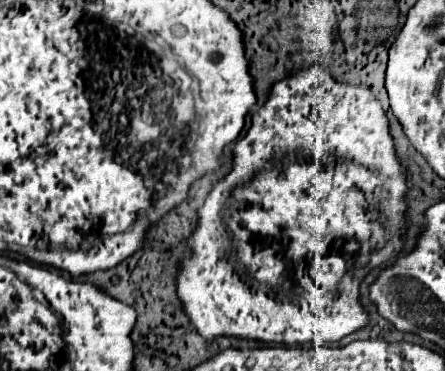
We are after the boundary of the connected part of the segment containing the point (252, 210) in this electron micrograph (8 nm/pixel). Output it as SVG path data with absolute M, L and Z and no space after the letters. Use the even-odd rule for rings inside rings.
M314 64L314 66L310 66L310 68L308 68L308 70L302 70L302 72L296 72L296 76L292 76L292 78L284 78L284 80L280 80L280 82L276 82L276 84L274 84L274 86L272 86L272 90L270 90L270 98L268 98L268 102L266 102L266 104L264 104L264 106L262 106L262 108L258 108L258 110L256 110L256 114L254 114L254 124L252 124L252 128L250 128L250 130L248 130L248 134L246 134L246 136L244 136L244 138L242 138L242 140L238 140L238 141L237 141L237 143L236 143L236 145L235 145L235 147L234 147L234 148L233 148L233 168L232 168L232 172L230 172L230 174L228 174L228 176L226 176L226 177L225 177L225 178L223 178L223 179L222 179L222 180L220 180L220 181L219 181L219 182L218 182L218 183L217 183L217 184L216 184L216 185L215 185L215 186L214 186L214 187L213 187L213 189L212 189L212 191L211 191L211 192L210 192L210 194L209 194L209 195L208 195L208 196L207 196L207 198L206 198L206 199L205 199L205 202L204 202L204 204L203 204L203 206L202 206L202 207L201 207L201 208L200 208L200 209L199 209L199 210L198 210L198 230L196 230L196 234L194 234L194 236L192 236L192 240L190 240L190 246L192 246L192 252L194 252L194 256L190 256L190 258L188 258L188 260L186 260L186 262L184 262L184 266L182 266L182 270L180 270L180 274L178 274L178 296L180 296L180 300L182 300L182 304L184 304L184 310L186 310L186 314L188 314L188 316L190 316L190 320L192 320L192 322L194 322L194 326L196 326L196 328L198 328L198 332L200 332L200 334L202 334L202 336L204 336L204 338L216 338L216 336L238 336L238 338L254 338L254 340L262 340L262 342L266 342L266 343L276 343L276 344L282 344L282 345L286 345L286 346L288 346L288 347L293 347L293 346L296 346L296 345L302 345L302 346L303 346L303 345L312 345L312 346L324 346L324 345L327 345L327 343L334 343L334 342L336 342L336 340L340 340L340 338L344 338L344 336L348 336L348 334L350 334L350 332L354 332L354 330L358 330L358 328L362 328L362 326L366 326L366 324L368 324L368 312L366 312L366 310L364 310L364 308L362 308L362 304L361 304L361 303L360 303L360 301L359 301L359 294L360 294L360 293L359 293L359 285L360 285L360 284L359 284L359 283L360 283L360 281L361 281L361 280L362 280L362 279L363 279L363 277L361 277L361 274L360 274L360 273L361 273L361 268L362 268L362 267L361 267L361 266L363 266L363 265L365 265L365 269L366 269L366 268L367 268L367 267L368 267L368 270L371 270L371 269L373 269L373 268L375 268L375 267L377 267L377 266L380 266L380 267L382 267L382 266L384 266L384 265L385 265L385 264L388 264L388 263L389 263L389 262L390 262L390 261L391 261L391 260L393 260L393 259L394 259L394 258L396 258L396 257L398 257L398 256L399 256L399 253L400 253L400 251L401 251L401 249L402 249L402 245L403 245L403 240L402 240L402 237L401 237L401 236L402 236L402 235L403 235L403 233L404 233L404 232L405 232L405 230L406 230L406 228L407 228L407 223L406 223L406 222L405 222L405 220L404 220L404 214L405 214L405 212L406 212L406 204L404 204L404 202L402 202L402 196L404 196L404 192L406 192L406 184L404 184L404 176L402 176L402 174L400 174L400 164L398 164L398 160L396 160L396 156L394 156L394 144L392 144L392 138L390 138L390 134L388 134L388 118L386 118L386 114L384 114L384 110L382 110L382 106L380 106L380 102L378 102L378 100L374 100L374 98L372 98L372 94L370 94L370 92L368 92L368 90L364 90L364 88L358 88L358 86L348 86L348 84L340 84L340 82L336 82L336 80L334 80L334 78L332 78L332 76L330 76L330 74L328 74L328 72L326 72L326 70L324 70L324 68L322 68L322 66L320 66L320 64ZM282 210L286 210L286 212L288 212L288 216L284 216L284 218L280 218L280 214L282 214ZM378 214L380 214L380 217L379 217L379 220L380 220L380 221L381 221L381 224L382 224L382 226L383 226L383 228L384 228L384 229L385 229L385 230L390 230L390 231L391 231L391 238L389 238L389 239L388 239L388 241L387 241L387 242L386 242L386 244L385 244L385 246L384 246L384 247L383 247L383 249L380 249L380 250L374 250L374 251L372 251L372 252L371 252L371 253L370 253L370 254L369 254L369 255L368 255L368 256L364 256L364 255L361 255L361 256L355 256L355 257L354 257L354 261L353 261L353 265L352 265L352 266L351 266L351 267L350 267L350 268L348 268L348 260L350 260L350 252L352 252L352 248L348 248L348 246L346 246L346 244L348 244L348 242L352 242L352 240L356 240L356 242L358 242L358 252L360 252L360 254L368 254L368 252L370 252L370 250L372 250L372 248L380 248L380 246L382 246L382 244L384 244L384 240L386 240L386 238L388 238L388 232L384 232L384 230L382 230L382 226L380 226L380 222L378 222Z

